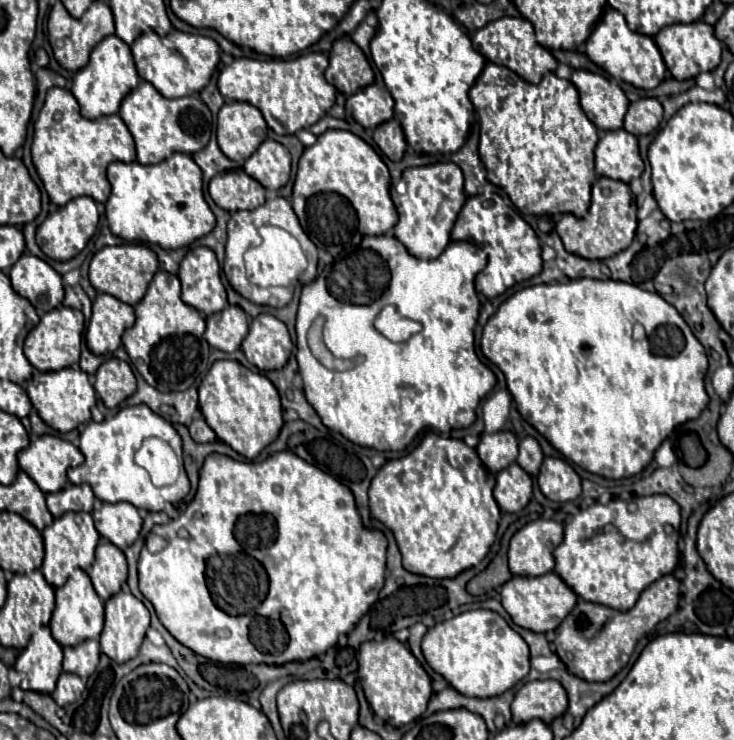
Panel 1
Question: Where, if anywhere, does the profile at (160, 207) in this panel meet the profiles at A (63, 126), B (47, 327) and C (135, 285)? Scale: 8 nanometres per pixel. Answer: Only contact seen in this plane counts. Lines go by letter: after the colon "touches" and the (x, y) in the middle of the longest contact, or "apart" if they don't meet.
A: touches (107, 176)
B: apart
C: touches (139, 241)

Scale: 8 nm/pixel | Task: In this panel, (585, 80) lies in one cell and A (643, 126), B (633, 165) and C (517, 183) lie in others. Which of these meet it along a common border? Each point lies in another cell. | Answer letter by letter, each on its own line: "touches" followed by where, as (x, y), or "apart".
A: touches (625, 114)
B: touches (611, 129)
C: touches (581, 107)

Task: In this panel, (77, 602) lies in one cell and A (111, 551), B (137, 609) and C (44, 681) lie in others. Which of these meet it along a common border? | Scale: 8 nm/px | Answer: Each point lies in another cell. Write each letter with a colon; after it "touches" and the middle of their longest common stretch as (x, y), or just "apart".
A: touches (93, 587)
B: touches (104, 619)
C: touches (54, 637)

